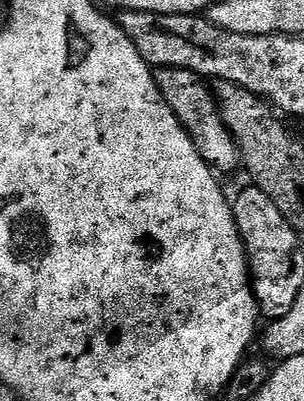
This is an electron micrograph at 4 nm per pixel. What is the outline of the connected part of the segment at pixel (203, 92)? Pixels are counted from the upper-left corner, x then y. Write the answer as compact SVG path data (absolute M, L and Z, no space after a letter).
M167 67L166 69L157 69L153 74L155 83L175 119L187 131L191 143L195 143L195 151L207 163L210 169L218 174L233 173L236 169L242 168L241 152L237 150L235 139L231 131L227 131L227 123L223 123L221 112L217 107L217 100L214 92L209 89L206 82L197 73L192 73L189 69L183 67Z

